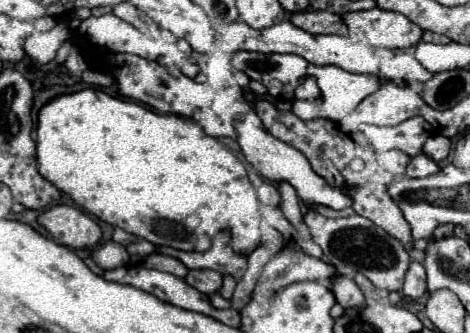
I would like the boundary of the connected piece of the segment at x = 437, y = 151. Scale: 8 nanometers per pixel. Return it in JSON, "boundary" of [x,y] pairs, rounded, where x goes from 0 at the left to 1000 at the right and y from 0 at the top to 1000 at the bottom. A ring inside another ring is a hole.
{"boundary":[[[926,405],[926,411],[913,411],[913,423],[904,429],[904,459],[921,477],[921,483],[943,483],[951,477],[955,465],[955,447],[960,447],[960,423],[943,405]]]}

